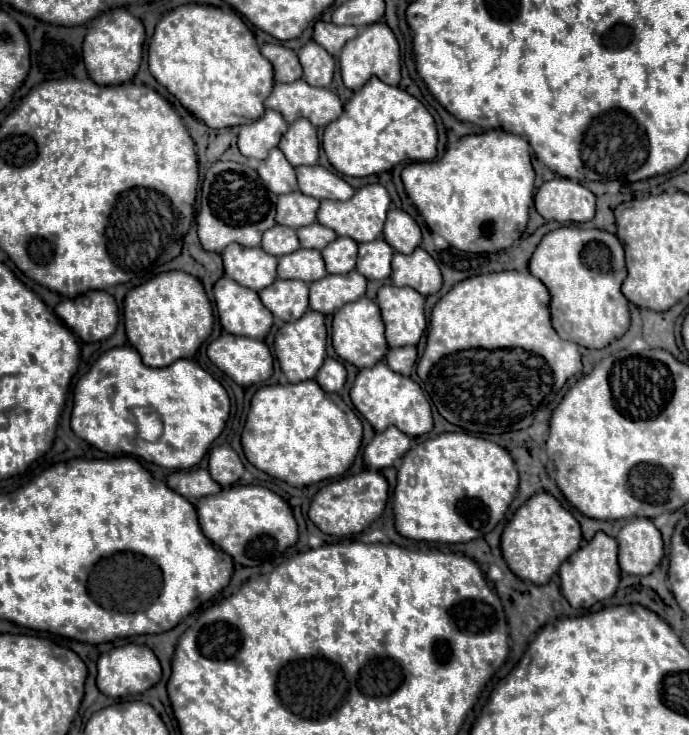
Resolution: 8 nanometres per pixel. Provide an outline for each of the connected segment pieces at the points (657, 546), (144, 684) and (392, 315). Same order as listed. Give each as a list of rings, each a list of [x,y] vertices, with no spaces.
[[[631,518],[619,536],[619,568],[627,574],[651,574],[663,560],[663,538],[649,518]]]
[[[125,644],[109,652],[103,652],[97,662],[97,670],[97,688],[111,698],[127,698],[141,694],[161,680],[161,664],[153,650],[145,644]]]
[[[385,284],[379,288],[377,304],[385,320],[385,336],[391,348],[417,344],[427,328],[425,296],[415,288]]]

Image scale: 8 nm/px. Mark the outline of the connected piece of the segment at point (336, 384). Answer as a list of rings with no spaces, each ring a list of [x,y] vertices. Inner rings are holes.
[[[325,358],[325,364],[321,366],[321,370],[315,376],[317,384],[325,392],[339,392],[343,388],[343,384],[345,384],[345,378],[347,378],[345,366],[335,358]]]

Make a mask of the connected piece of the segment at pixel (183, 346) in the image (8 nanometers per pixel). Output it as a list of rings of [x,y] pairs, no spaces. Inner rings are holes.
[[[171,270],[133,288],[125,296],[123,320],[127,338],[141,354],[143,364],[161,368],[179,358],[191,358],[211,334],[215,316],[203,284],[187,272]]]

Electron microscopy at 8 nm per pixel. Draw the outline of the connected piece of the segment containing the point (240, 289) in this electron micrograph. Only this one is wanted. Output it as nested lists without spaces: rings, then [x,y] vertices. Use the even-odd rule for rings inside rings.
[[[223,276],[213,288],[221,326],[237,336],[263,338],[273,326],[273,314],[263,306],[259,294]]]

